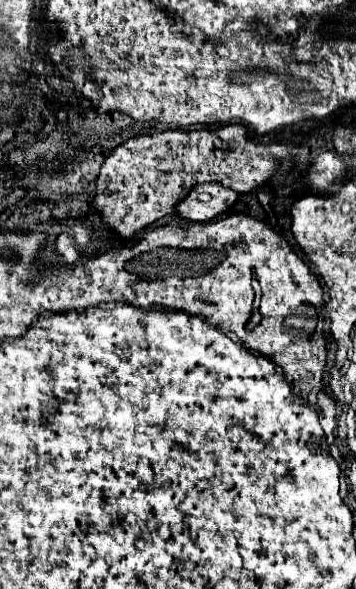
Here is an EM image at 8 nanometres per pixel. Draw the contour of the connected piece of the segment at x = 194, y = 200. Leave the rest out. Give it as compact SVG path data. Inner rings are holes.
M202 183L196 185L176 207L174 213L176 217L184 221L208 221L214 219L216 215L224 213L234 201L238 199L238 193L218 185L218 183Z

